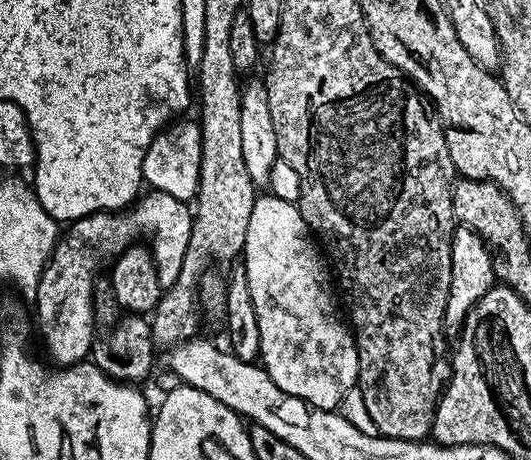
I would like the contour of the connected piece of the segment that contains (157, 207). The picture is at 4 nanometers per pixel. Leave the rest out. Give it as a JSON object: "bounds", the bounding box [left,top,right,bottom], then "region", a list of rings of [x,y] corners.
{"bounds":[33,190,192,364],"region":[[[148,190],[146,194],[136,198],[130,209],[98,211],[95,215],[74,220],[55,244],[48,265],[39,278],[33,302],[43,343],[56,359],[56,364],[82,363],[88,358],[91,331],[95,327],[91,294],[94,293],[97,269],[102,259],[117,257],[136,241],[142,240],[139,238],[144,235],[155,259],[161,285],[166,289],[177,281],[185,261],[185,249],[189,249],[192,208],[177,197],[169,197],[169,193]]]}

